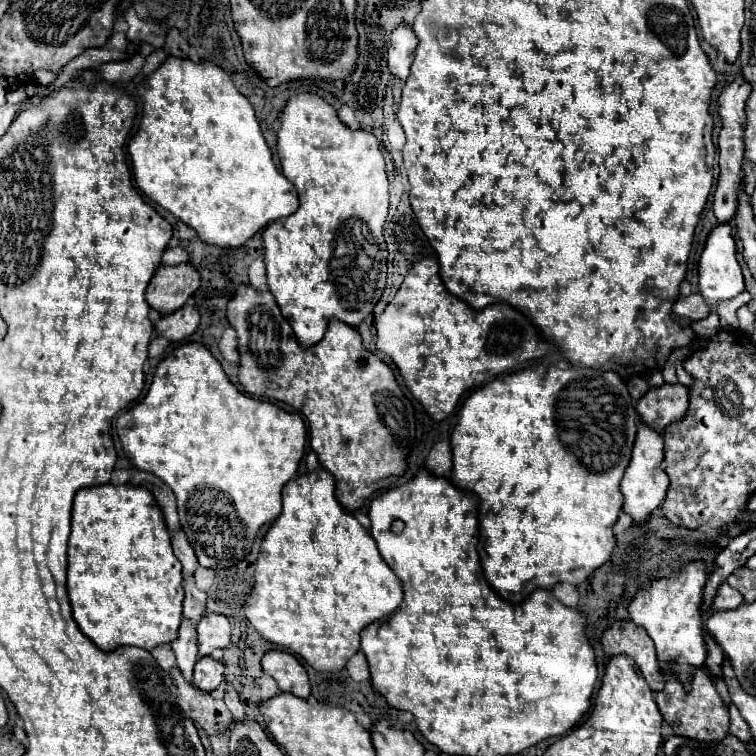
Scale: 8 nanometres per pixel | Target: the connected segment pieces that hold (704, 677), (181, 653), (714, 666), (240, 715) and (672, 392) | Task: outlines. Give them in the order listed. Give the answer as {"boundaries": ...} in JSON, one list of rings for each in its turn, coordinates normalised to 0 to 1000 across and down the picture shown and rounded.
{"boundaries":[[[[922,885],[922,890],[917,893],[914,901],[914,917],[903,914],[901,903],[885,890],[877,888],[880,893],[880,911],[866,917],[866,927],[872,933],[872,940],[880,951],[880,956],[890,964],[893,972],[901,975],[911,975],[911,978],[922,978],[925,983],[951,983],[962,975],[964,970],[964,940],[962,933],[956,930],[956,925],[951,922],[951,917],[946,914],[943,901],[938,898],[938,893],[927,885]]],[[[242,821],[237,829],[237,843],[226,851],[234,877],[245,890],[245,898],[253,901],[255,880],[261,874],[261,827],[255,821]]],[[[933,835],[933,858],[935,858],[935,872],[933,872],[930,882],[935,885],[938,893],[954,896],[954,882],[956,882],[959,864],[956,864],[956,858],[948,853],[948,848],[935,835]]],[[[298,901],[298,933],[300,933],[300,938],[306,940],[306,946],[308,946],[308,951],[324,951],[324,940],[321,938],[316,938],[316,917],[313,917],[313,911],[306,906],[306,903],[300,903]]],[[[874,509],[869,515],[858,515],[853,525],[843,533],[843,546],[848,557],[877,573],[885,560],[903,554],[911,536],[911,517],[906,509]]]]}

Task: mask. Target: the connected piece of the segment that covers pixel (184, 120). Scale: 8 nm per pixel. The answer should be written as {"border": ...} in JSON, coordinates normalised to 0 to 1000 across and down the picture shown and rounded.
{"border":[[[224,75],[205,97],[200,97],[192,110],[184,112],[184,126],[189,131],[189,155],[184,163],[184,173],[179,176],[179,181],[171,189],[171,205],[176,213],[176,231],[179,231],[179,242],[181,247],[208,271],[213,271],[216,276],[226,279],[231,287],[237,287],[245,298],[250,298],[253,303],[261,306],[261,311],[266,313],[266,319],[279,321],[279,324],[290,324],[290,327],[321,327],[327,321],[327,316],[332,316],[343,303],[348,303],[351,298],[372,290],[372,287],[382,287],[385,282],[393,279],[396,269],[393,269],[393,253],[390,245],[385,239],[380,239],[364,221],[361,216],[361,205],[348,184],[345,168],[337,157],[335,142],[327,134],[327,128],[321,128],[313,115],[308,112],[306,102],[287,86],[282,83],[255,83],[250,78],[239,78],[239,75]]]}

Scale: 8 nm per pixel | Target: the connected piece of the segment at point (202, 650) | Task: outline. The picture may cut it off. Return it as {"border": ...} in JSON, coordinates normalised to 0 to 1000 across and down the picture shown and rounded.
{"border":[[[271,811],[263,821],[263,869],[279,866],[303,851],[303,819],[287,811]]]}

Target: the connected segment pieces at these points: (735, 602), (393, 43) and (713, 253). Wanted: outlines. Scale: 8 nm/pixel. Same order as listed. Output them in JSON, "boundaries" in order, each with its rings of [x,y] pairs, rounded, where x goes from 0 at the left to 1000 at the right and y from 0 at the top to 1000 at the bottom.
{"boundaries":[[[[956,771],[951,779],[948,779],[948,787],[946,787],[946,798],[943,798],[943,806],[946,808],[964,808],[964,806],[972,806],[983,798],[983,790],[975,779],[970,779],[964,771]]],[[[525,33],[517,44],[515,54],[515,91],[525,104],[538,104],[541,102],[541,89],[549,73],[552,62],[552,46],[546,44],[544,33]]],[[[964,295],[948,298],[940,306],[940,311],[935,316],[935,324],[933,324],[930,335],[927,335],[927,345],[925,345],[925,388],[938,401],[948,401],[948,398],[956,398],[956,396],[975,393],[983,385],[985,385],[985,374],[983,374],[978,345],[975,345],[975,329],[972,329],[967,298]]]]}

